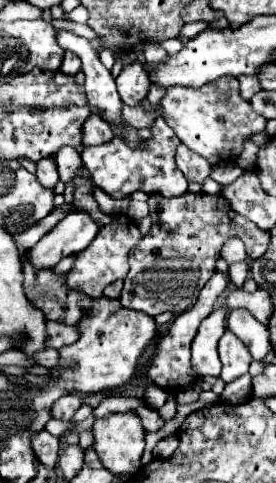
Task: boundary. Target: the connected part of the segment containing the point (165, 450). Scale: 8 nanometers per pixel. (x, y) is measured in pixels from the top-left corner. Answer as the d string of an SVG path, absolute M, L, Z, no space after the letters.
M174 434L174 436L166 436L166 438L162 438L162 440L156 444L154 456L158 456L158 458L170 458L176 448L178 448L178 436L176 436L176 434Z

